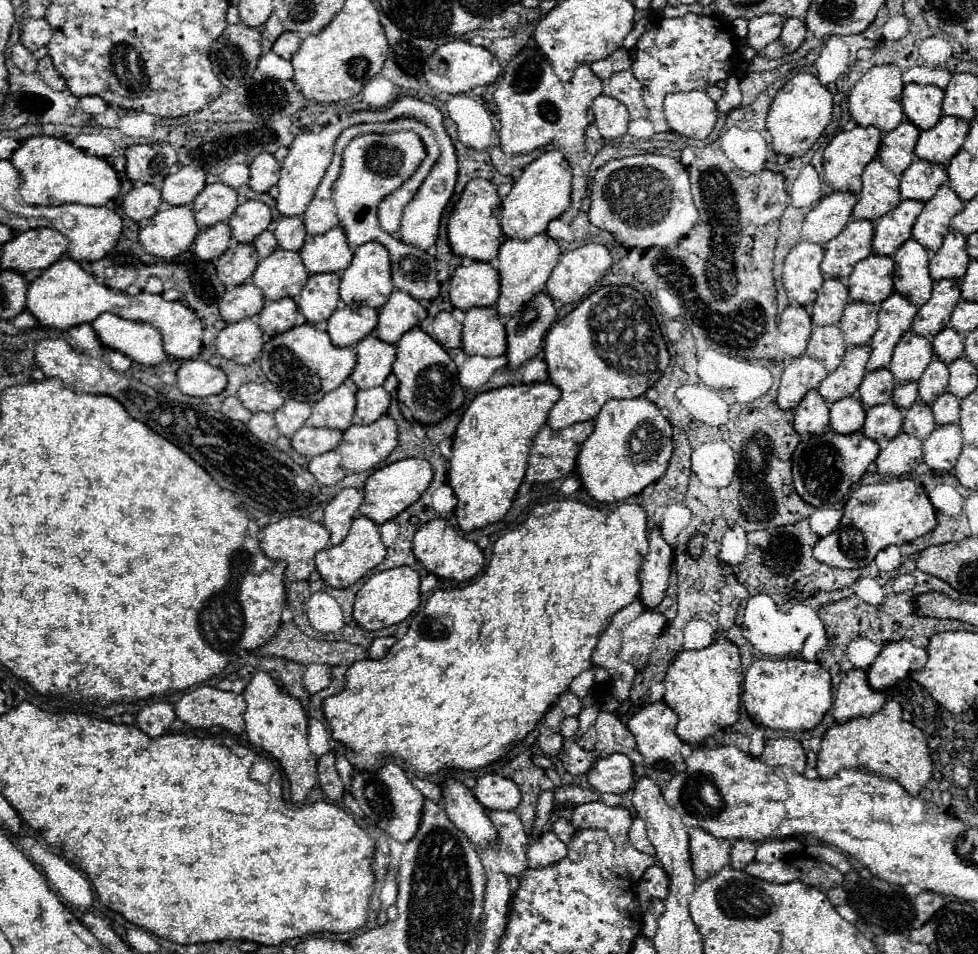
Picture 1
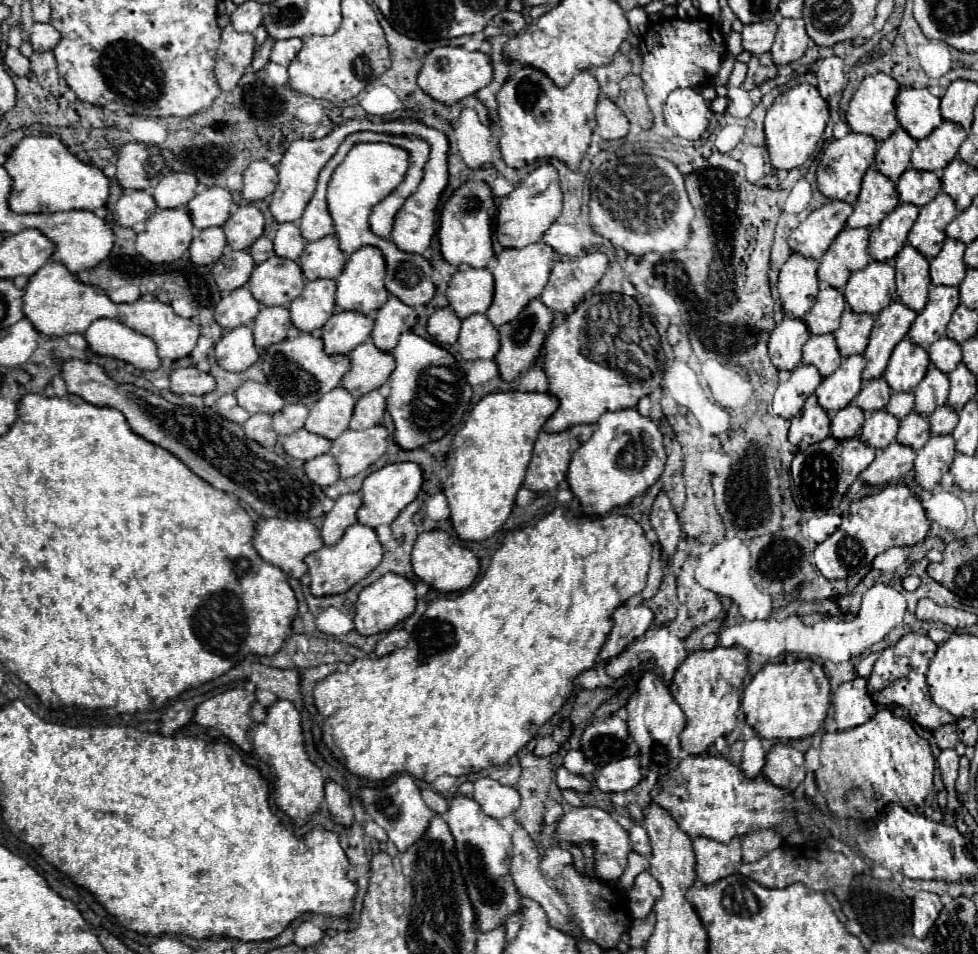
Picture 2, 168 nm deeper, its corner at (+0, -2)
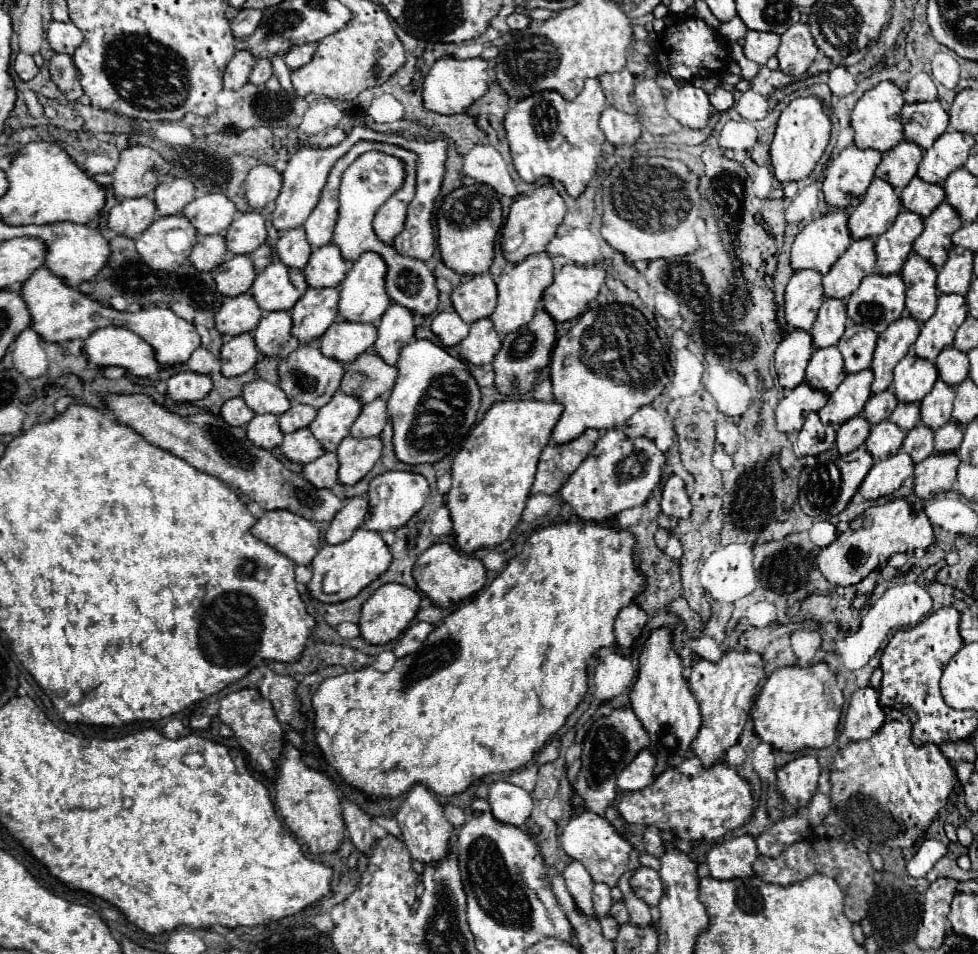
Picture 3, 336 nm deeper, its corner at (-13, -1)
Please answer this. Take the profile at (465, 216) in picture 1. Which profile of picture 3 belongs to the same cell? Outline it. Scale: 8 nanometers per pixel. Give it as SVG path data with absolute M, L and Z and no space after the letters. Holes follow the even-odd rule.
M470 185L460 187L448 193L436 213L436 231L438 247L446 267L458 275L482 275L488 273L494 259L494 239L502 225L502 207L500 201L488 185Z

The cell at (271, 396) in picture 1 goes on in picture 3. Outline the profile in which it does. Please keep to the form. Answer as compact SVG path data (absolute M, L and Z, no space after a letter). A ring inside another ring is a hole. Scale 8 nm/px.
M254 379L242 387L242 399L254 413L274 413L282 415L290 409L290 401L278 385L264 379Z

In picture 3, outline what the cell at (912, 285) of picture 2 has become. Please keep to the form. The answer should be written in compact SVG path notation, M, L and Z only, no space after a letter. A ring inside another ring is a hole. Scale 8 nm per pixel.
M914 251L902 267L902 279L906 281L906 311L916 321L928 321L936 311L938 289L936 289L936 269L916 255Z

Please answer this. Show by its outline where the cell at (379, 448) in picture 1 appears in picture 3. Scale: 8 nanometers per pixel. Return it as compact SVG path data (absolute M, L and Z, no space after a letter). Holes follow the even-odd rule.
M346 437L338 449L338 481L342 485L356 485L380 459L382 455L382 441L378 437L370 439L354 439Z

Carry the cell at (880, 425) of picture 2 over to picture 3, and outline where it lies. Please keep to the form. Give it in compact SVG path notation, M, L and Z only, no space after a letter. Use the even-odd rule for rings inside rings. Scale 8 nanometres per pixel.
M882 421L878 425L872 425L866 439L866 449L874 457L874 461L882 461L900 451L904 435L906 433L892 421Z

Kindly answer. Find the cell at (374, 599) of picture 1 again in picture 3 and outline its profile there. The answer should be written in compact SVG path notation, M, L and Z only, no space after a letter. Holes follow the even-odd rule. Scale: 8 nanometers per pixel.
M386 583L382 585L364 605L362 605L362 613L360 613L360 637L366 643L374 643L374 645L384 645L388 641L396 641L404 629L410 625L410 621L416 617L420 607L420 595L412 589L408 589L406 585L400 583Z

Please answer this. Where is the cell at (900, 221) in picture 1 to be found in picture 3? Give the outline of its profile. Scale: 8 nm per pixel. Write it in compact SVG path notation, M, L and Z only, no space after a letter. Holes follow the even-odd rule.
M900 211L894 225L876 237L876 265L880 273L900 273L906 257L912 251L914 239L922 233L924 219L910 211Z

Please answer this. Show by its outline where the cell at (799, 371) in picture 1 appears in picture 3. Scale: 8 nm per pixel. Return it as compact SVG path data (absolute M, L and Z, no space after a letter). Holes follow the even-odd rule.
M800 383L792 391L788 391L776 407L776 423L778 431L794 433L800 431L804 419L812 411L820 411L826 405L828 395L822 391L814 391L808 383Z

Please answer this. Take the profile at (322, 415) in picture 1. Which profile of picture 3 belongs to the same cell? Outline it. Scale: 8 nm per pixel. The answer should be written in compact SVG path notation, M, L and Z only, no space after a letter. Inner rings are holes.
M340 391L334 393L330 403L318 409L316 419L310 423L310 431L324 447L324 451L338 449L340 441L350 435L350 427L356 421L360 409L362 403L356 397L344 395Z

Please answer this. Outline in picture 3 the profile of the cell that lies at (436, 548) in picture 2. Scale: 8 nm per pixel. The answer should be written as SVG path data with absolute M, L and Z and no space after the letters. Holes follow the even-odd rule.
M436 543L430 549L426 549L412 571L412 577L418 585L418 589L432 599L432 603L436 607L450 607L456 605L468 597L472 597L474 593L478 593L484 585L486 585L486 569L482 565L482 561L474 559L472 555L460 553L454 547L450 547L448 543Z

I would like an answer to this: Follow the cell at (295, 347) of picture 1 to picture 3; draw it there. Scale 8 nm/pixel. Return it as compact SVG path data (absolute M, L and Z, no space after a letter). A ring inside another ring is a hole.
M300 345L286 359L280 359L278 373L280 373L280 387L292 403L306 403L312 405L314 409L320 409L338 391L344 375L344 367L336 359L324 357L320 349L314 345Z

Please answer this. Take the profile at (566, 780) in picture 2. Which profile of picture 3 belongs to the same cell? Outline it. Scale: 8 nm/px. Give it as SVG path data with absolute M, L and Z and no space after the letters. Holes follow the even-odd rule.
M630 707L614 709L608 717L598 717L592 723L582 743L582 769L576 781L576 791L586 799L590 811L604 817L606 809L616 799L618 773L648 745L650 745L650 737Z

